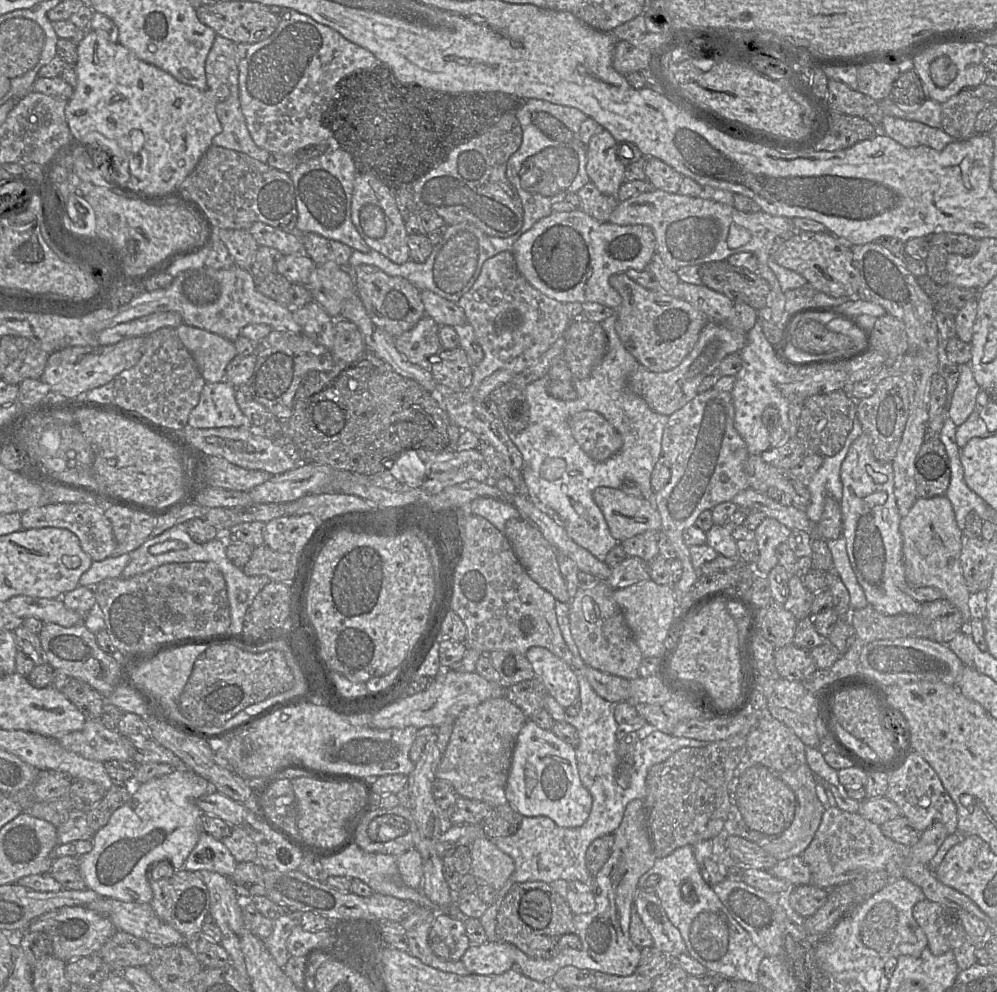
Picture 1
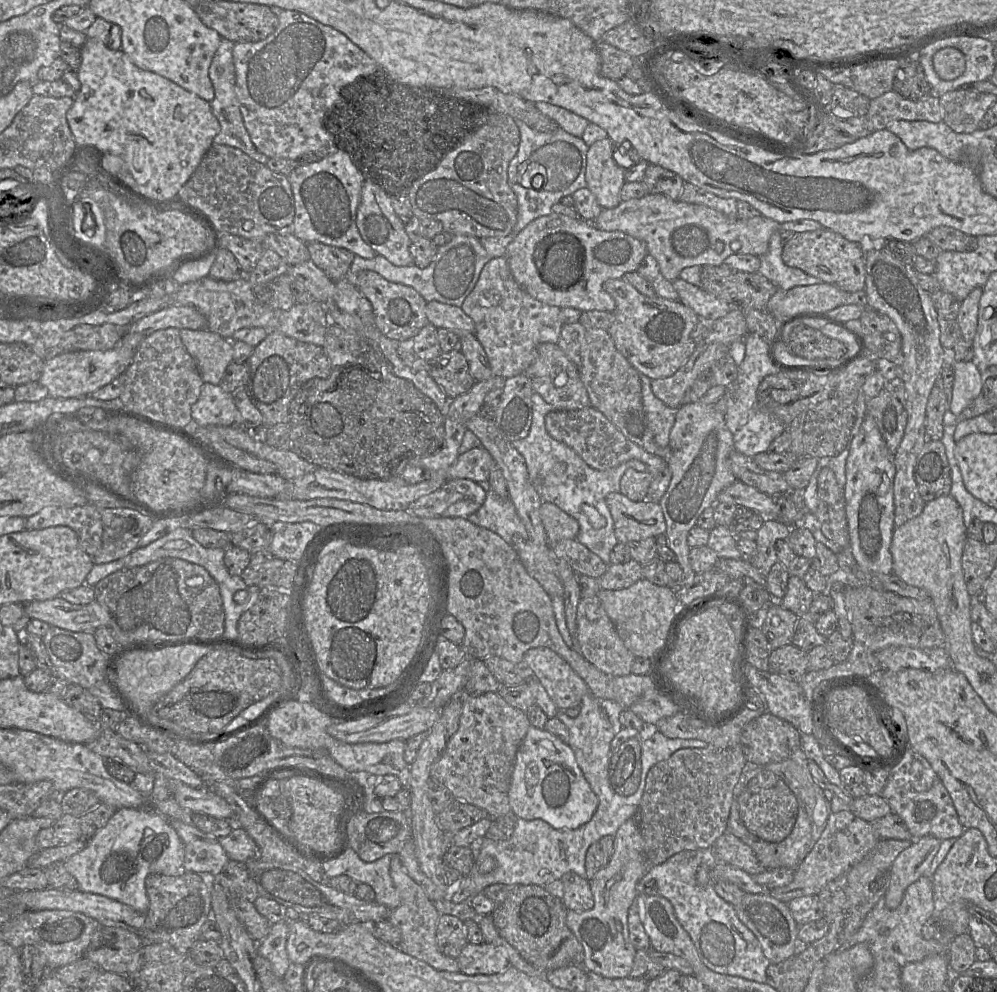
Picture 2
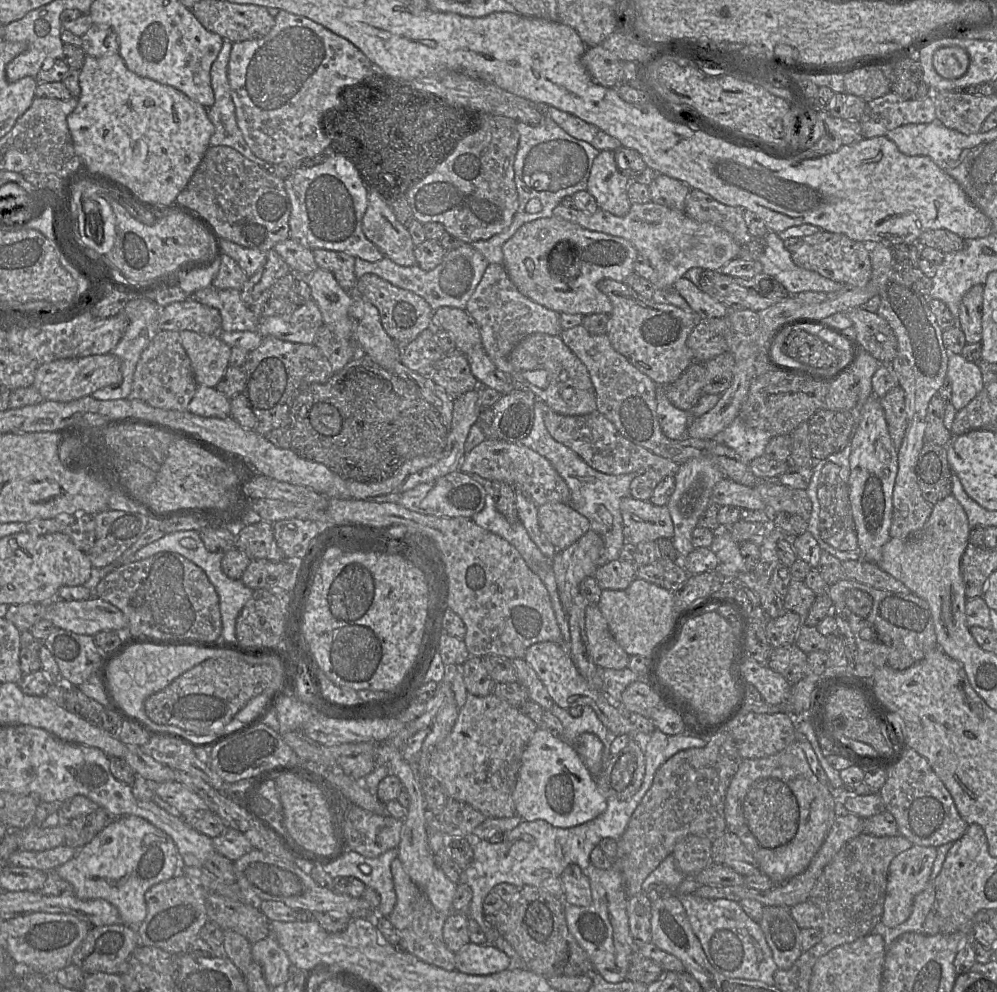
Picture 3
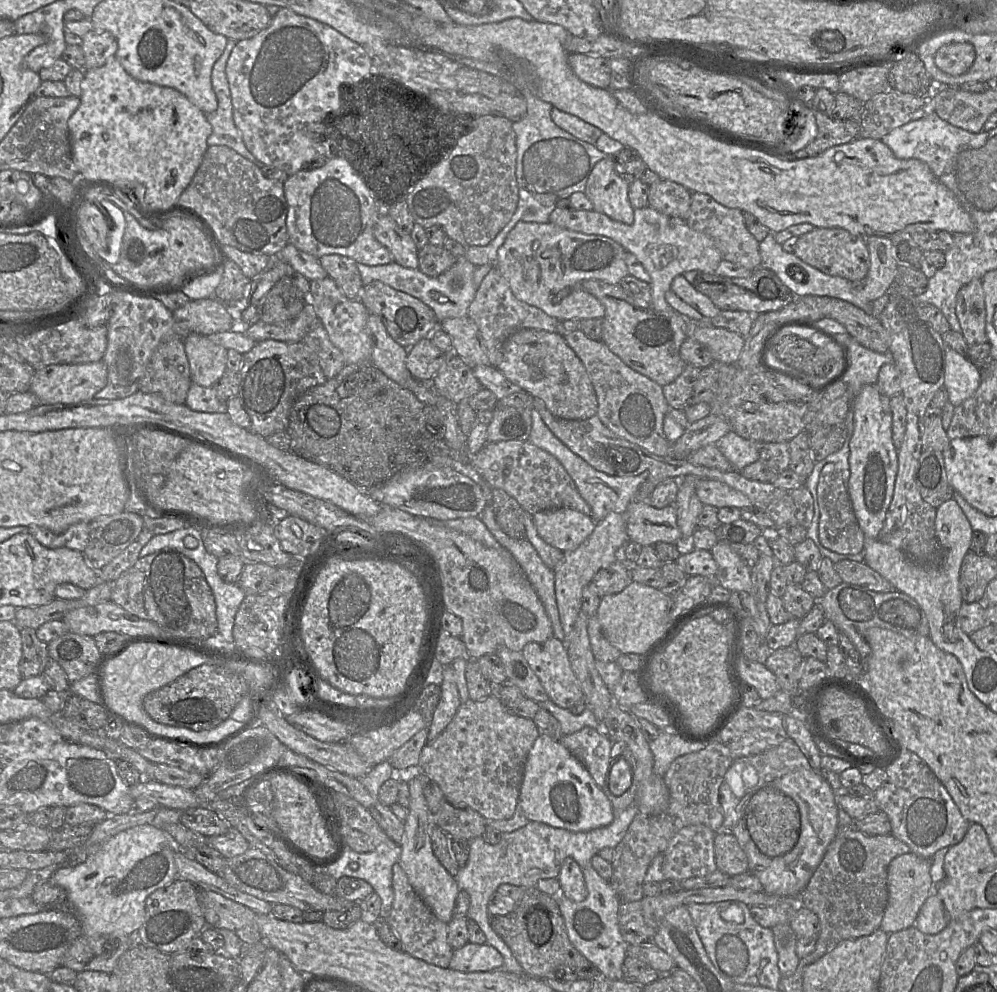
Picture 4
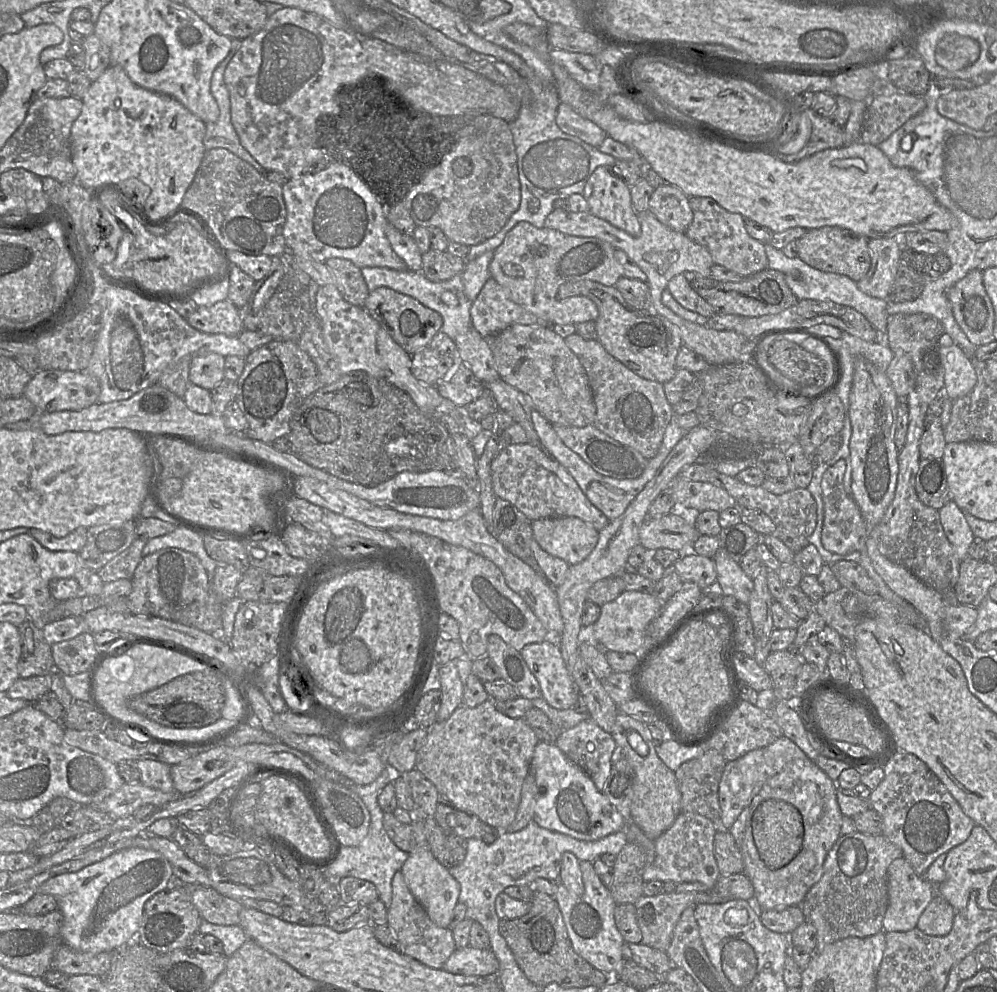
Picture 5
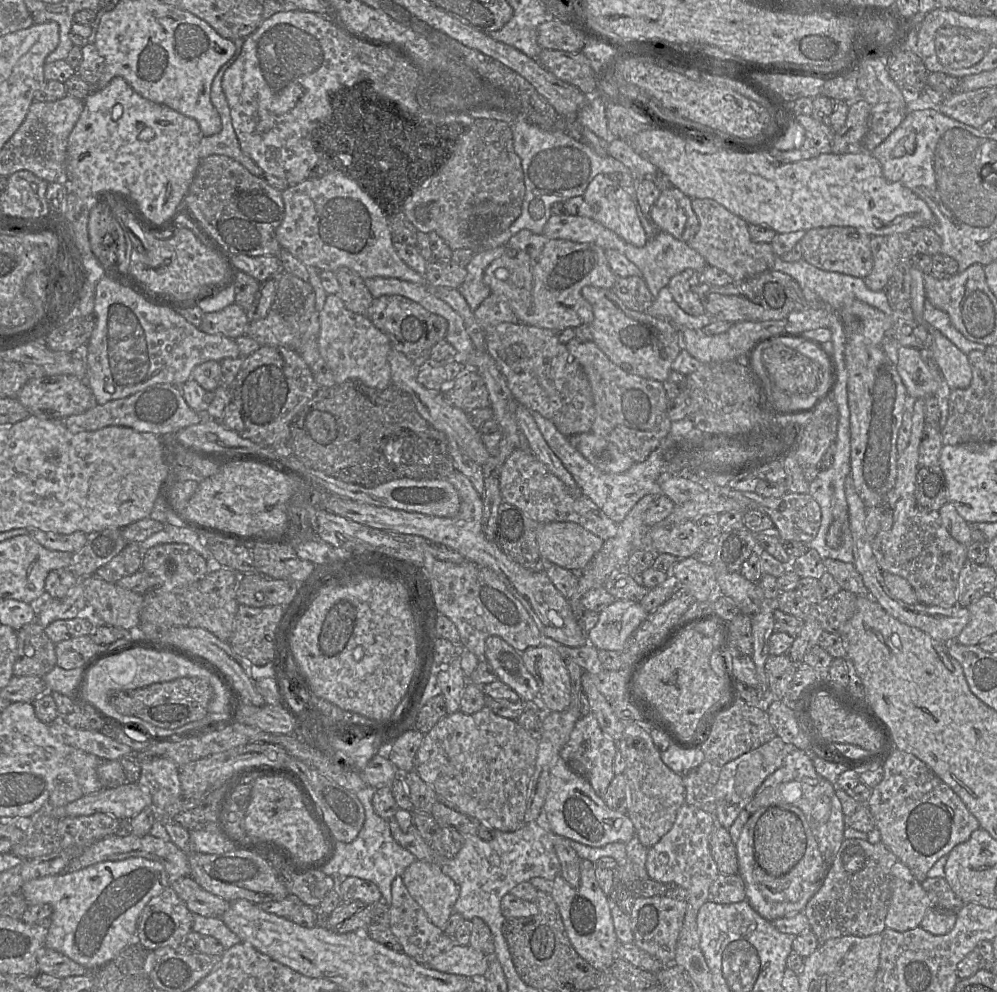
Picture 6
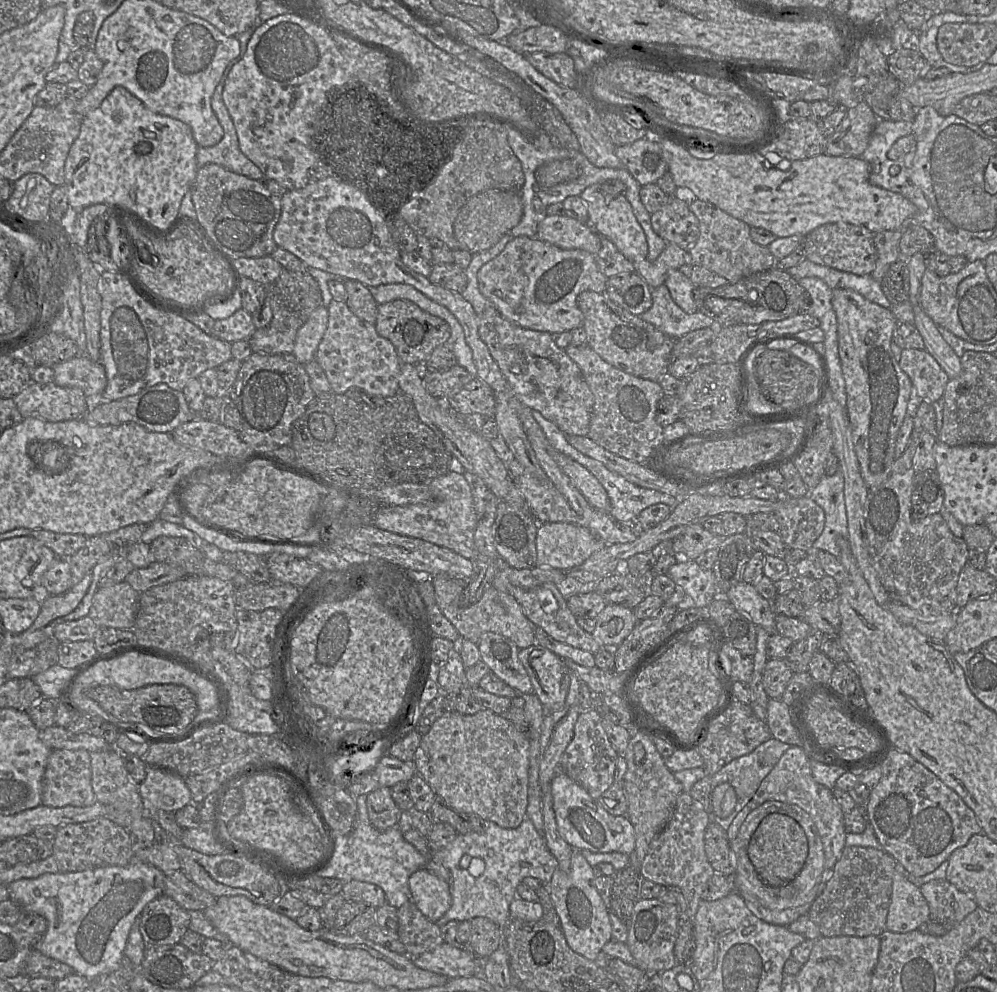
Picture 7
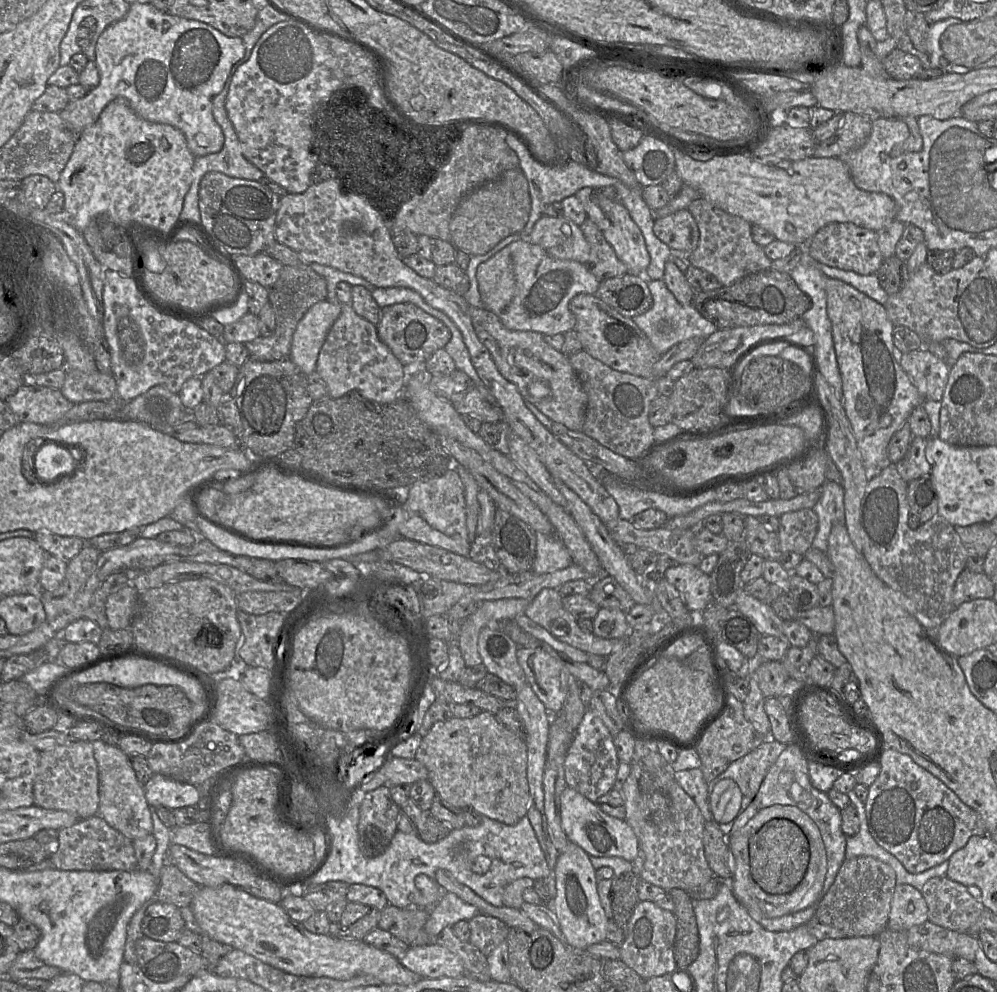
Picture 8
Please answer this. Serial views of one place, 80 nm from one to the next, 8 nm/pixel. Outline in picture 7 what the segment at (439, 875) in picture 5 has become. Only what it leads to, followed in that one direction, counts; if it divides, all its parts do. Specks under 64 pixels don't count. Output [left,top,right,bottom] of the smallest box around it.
[409,869,451,923]

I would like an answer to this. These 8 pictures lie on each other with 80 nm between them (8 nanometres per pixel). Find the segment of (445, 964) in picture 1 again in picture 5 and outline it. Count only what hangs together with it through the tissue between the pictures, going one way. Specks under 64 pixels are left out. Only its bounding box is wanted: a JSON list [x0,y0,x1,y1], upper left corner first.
[387,871,456,969]

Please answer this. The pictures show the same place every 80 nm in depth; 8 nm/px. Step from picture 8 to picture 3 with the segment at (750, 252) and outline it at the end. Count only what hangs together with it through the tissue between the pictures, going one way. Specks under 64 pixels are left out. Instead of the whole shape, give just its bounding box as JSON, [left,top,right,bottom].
[685,189,753,246]

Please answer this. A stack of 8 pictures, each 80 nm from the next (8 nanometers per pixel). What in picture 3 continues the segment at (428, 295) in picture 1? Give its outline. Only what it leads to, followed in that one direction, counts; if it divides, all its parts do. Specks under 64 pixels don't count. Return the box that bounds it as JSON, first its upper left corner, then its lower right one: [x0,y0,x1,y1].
[431,307,482,355]

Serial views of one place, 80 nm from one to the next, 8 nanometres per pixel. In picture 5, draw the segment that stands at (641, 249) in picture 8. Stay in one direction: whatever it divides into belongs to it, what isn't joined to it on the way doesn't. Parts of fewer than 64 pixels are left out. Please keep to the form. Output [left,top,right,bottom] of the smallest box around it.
[582,166,641,237]

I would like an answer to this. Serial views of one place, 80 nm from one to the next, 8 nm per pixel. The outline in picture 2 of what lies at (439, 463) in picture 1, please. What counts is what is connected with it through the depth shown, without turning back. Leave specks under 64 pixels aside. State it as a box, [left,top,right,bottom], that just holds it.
[447,447,496,482]

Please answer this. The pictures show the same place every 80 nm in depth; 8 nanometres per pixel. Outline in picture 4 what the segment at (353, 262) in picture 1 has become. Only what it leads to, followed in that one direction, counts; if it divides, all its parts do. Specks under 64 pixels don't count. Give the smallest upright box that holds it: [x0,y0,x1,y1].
[357,256,494,323]

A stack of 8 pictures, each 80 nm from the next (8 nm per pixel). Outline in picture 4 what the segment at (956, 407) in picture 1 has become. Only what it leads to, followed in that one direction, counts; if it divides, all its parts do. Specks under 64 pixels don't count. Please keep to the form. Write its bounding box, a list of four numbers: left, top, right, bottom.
[944,346,981,406]

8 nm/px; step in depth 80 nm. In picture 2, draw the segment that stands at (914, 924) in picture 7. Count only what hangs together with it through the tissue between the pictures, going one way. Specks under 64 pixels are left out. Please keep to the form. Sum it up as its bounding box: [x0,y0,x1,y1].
[884,836,941,909]

